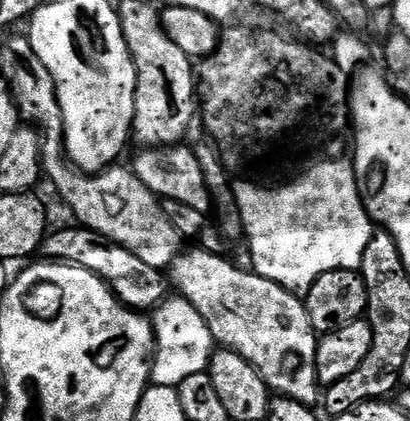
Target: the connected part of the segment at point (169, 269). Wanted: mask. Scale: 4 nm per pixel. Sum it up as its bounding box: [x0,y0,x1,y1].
[39,139,323,405]

